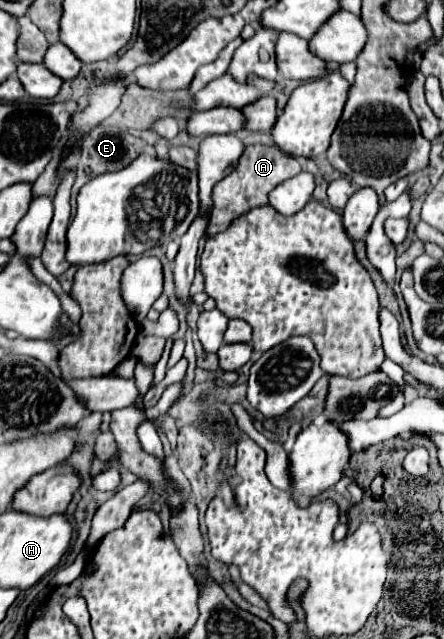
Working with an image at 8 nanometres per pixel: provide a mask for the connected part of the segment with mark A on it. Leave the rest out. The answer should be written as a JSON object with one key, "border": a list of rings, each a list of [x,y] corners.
{"border":[[[246,145],[244,147],[244,153],[240,155],[238,159],[238,165],[222,179],[214,185],[214,191],[212,191],[212,199],[214,199],[214,209],[212,209],[212,217],[208,221],[208,227],[206,227],[206,235],[216,235],[216,233],[222,233],[230,227],[230,223],[248,213],[250,209],[254,207],[262,207],[266,205],[266,199],[268,199],[268,193],[280,185],[282,181],[298,175],[302,169],[300,169],[300,163],[294,159],[294,157],[288,157],[288,155],[282,155],[276,147],[272,145]]]}

